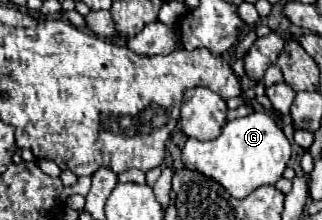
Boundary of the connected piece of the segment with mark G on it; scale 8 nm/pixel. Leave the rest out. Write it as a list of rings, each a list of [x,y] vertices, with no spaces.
[[[252,111],[246,117],[228,121],[216,139],[188,139],[182,149],[182,159],[188,169],[196,167],[200,173],[226,187],[226,191],[236,199],[248,197],[262,185],[274,185],[282,177],[290,155],[292,145],[278,125],[276,117],[268,111]]]

